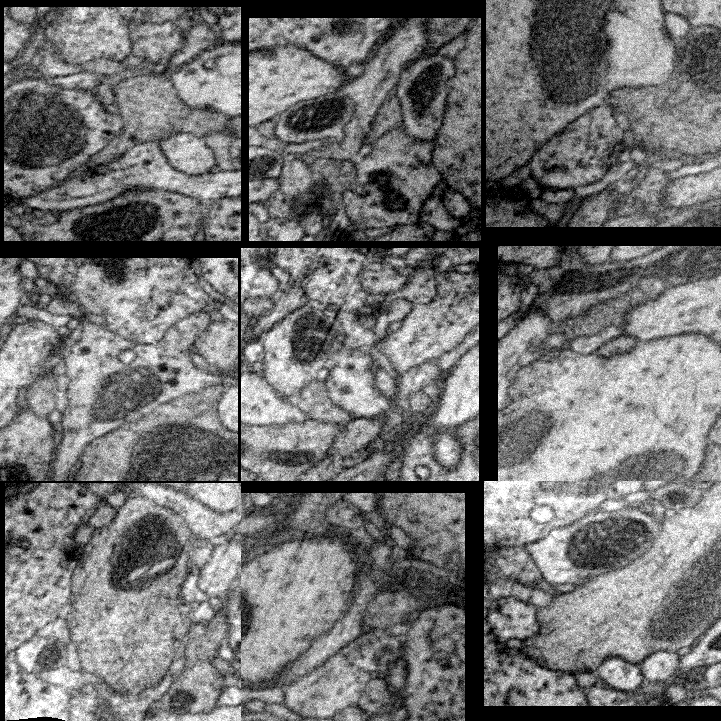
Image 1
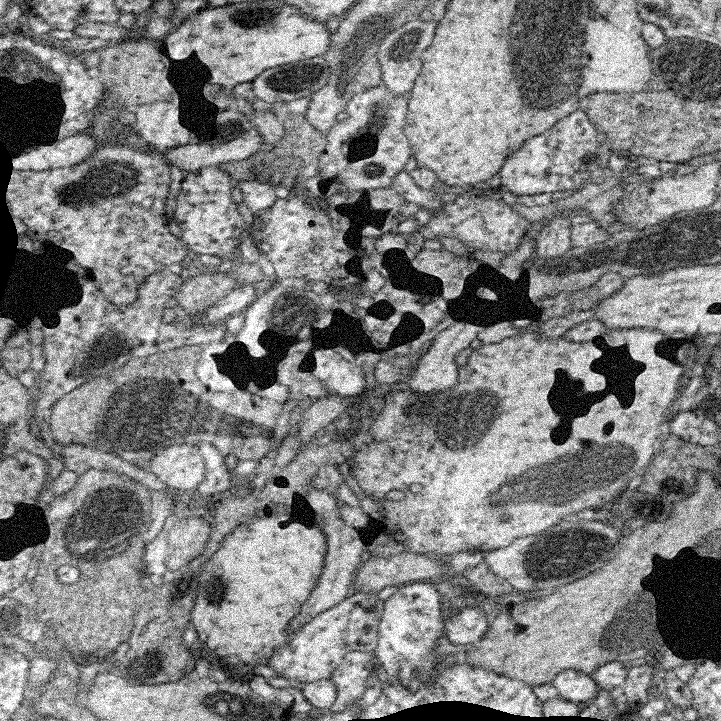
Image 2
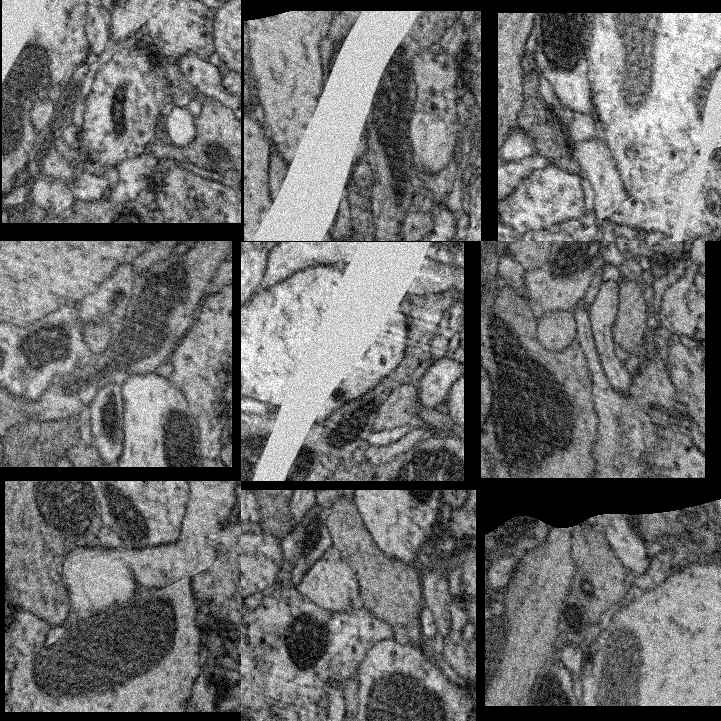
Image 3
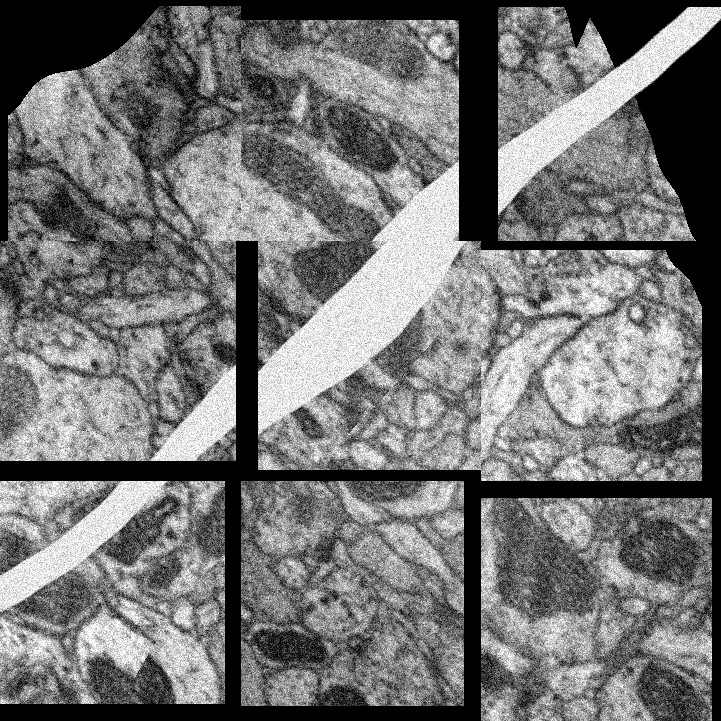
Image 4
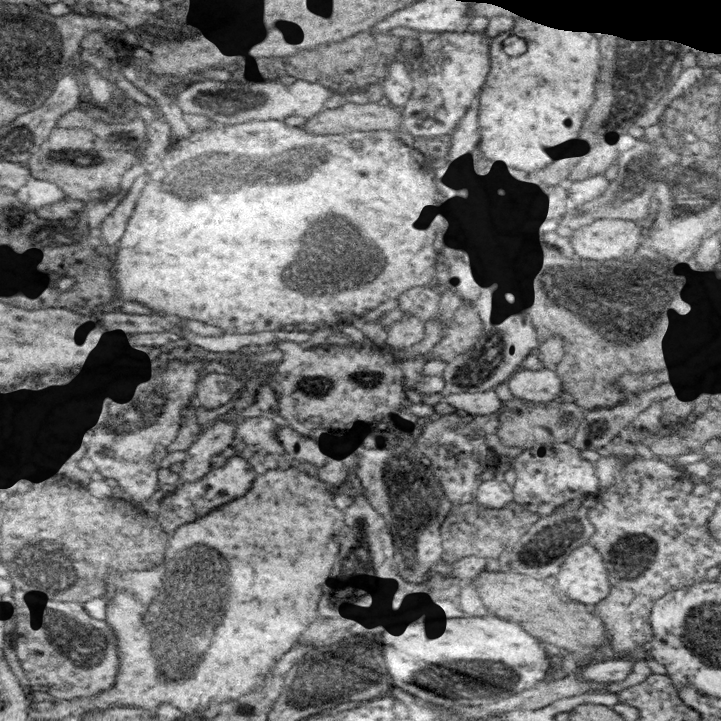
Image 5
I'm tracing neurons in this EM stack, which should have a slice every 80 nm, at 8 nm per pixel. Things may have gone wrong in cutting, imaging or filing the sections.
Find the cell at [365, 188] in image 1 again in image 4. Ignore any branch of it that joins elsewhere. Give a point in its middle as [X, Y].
[156, 527]

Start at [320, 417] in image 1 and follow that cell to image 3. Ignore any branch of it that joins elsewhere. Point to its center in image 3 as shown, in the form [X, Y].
[532, 251]

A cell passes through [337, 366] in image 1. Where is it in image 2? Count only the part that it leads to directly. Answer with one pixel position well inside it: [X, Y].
[338, 377]

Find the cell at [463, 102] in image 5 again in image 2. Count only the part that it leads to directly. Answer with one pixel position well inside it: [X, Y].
[320, 647]

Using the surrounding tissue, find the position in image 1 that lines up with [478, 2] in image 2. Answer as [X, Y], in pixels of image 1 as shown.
[499, 1]

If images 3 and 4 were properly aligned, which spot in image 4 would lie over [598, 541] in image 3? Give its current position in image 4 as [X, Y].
[223, 54]

